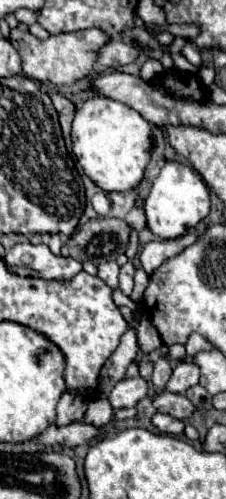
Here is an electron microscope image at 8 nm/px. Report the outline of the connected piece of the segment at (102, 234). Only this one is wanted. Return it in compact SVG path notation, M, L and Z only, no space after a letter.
M92 218L78 232L74 232L68 238L68 242L62 248L62 254L72 256L74 260L92 262L94 266L98 266L106 260L116 260L120 254L124 254L126 244L128 244L128 224L124 220L118 220L118 218Z

